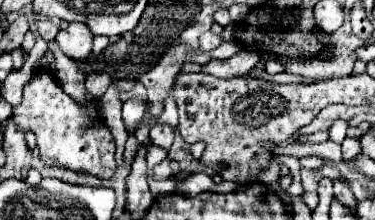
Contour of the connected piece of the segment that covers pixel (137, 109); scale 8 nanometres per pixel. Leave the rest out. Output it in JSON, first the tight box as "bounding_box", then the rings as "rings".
{"bounding_box":[122,99,146,127],"rings":[[[128,99],[122,107],[122,119],[128,127],[136,127],[146,111],[146,103],[142,103],[140,99]]]}

